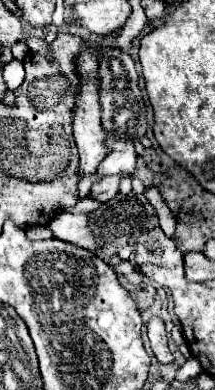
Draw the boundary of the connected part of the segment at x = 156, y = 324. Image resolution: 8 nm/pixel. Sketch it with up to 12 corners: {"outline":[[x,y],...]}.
{"outline":[[161,317],[149,319],[151,351],[161,363],[171,363],[167,331]]}

